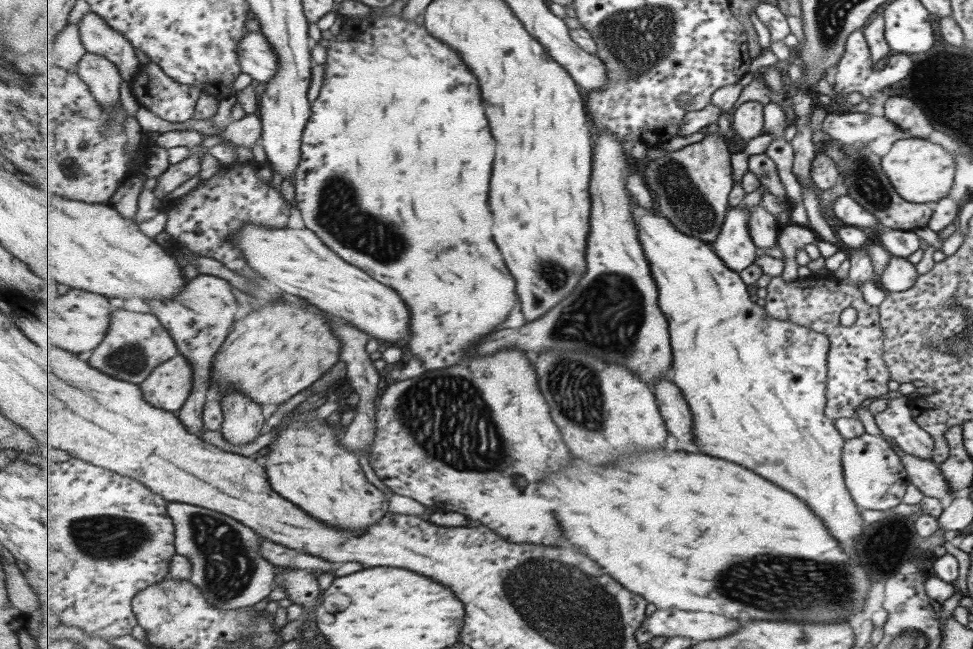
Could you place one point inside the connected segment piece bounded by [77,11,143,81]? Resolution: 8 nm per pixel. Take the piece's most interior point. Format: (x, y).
(98, 37)

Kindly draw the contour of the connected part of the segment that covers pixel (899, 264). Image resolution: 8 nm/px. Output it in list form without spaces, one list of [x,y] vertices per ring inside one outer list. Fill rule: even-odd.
[[[890,256],[874,281],[885,292],[896,293],[907,290],[914,283],[917,275],[914,265],[907,259]]]

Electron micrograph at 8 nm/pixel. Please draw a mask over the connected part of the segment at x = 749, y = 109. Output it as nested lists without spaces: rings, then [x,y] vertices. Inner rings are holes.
[[[747,101],[741,104],[732,116],[733,128],[745,141],[753,140],[764,134],[765,119],[763,119],[765,105],[757,101]]]

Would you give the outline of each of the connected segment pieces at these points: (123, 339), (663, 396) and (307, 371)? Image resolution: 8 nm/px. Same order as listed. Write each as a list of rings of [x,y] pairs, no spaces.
[[[114,309],[112,326],[109,327],[109,336],[91,356],[90,364],[106,375],[116,377],[117,380],[141,385],[149,379],[152,372],[173,356],[180,355],[177,344],[169,330],[165,328],[157,316],[143,314],[125,309]]]
[[[661,380],[659,384],[655,384],[655,388],[657,388],[657,402],[661,404],[661,414],[669,424],[669,432],[673,432],[673,436],[679,440],[677,450],[687,452],[689,446],[695,444],[693,412],[675,382]]]
[[[291,300],[267,304],[263,310],[239,320],[233,336],[221,346],[213,368],[213,384],[219,388],[213,386],[213,395],[239,391],[257,404],[283,404],[313,386],[339,362],[343,343],[336,330],[335,334],[331,330],[332,320],[327,322],[323,314],[309,312],[299,302]]]

